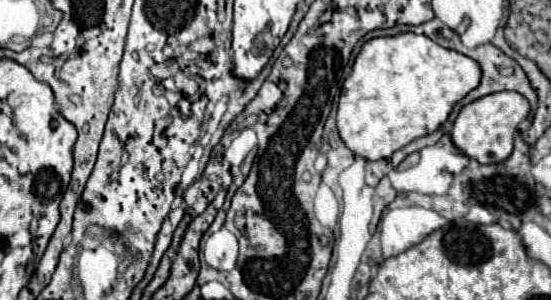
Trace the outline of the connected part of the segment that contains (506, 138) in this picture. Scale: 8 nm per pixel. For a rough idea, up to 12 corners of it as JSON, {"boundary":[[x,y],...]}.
{"boundary":[[519,92],[461,108],[451,140],[481,164],[511,156],[529,112]]}

